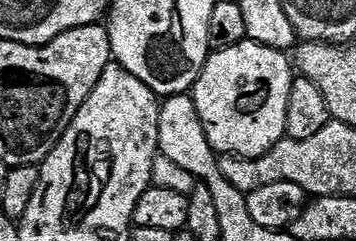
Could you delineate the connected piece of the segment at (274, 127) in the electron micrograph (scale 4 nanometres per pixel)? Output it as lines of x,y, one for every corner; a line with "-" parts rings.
249,38
236,46
211,51
193,86
192,95
196,114
200,114
200,122
204,122
204,134
208,134
208,142
215,153
252,158
264,155
272,150
272,146
279,144
286,135
288,90
294,77
292,60
286,52
258,44

